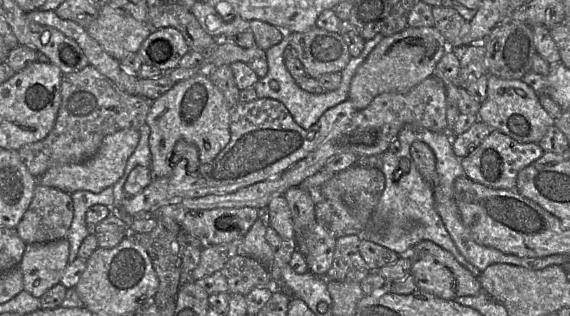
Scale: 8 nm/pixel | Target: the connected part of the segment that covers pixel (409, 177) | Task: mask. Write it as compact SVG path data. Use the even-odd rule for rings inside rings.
M406 125L396 137L397 142L397 154L393 154L391 159L381 159L381 171L384 176L383 184L380 185L380 199L375 207L372 223L381 224L387 227L385 232L378 232L367 230L367 234L353 234L359 235L362 239L367 239L381 247L386 248L392 252L395 252L396 256L403 254L408 248L421 241L431 241L440 246L444 250L450 252L455 256L457 261L466 267L469 271L478 275L478 269L469 263L461 253L457 250L454 242L446 231L440 216L435 208L433 187L428 184L420 173L417 171L415 165L411 160L411 145L415 141L415 133L413 132L415 125Z

